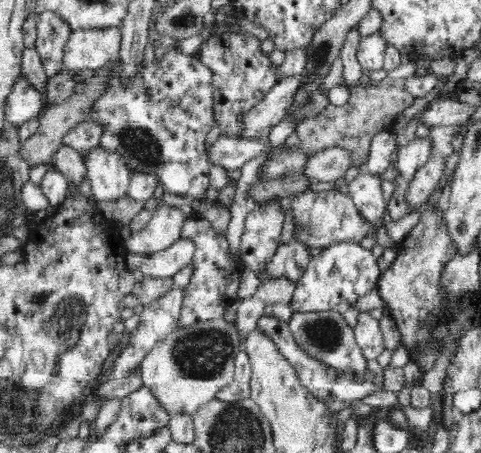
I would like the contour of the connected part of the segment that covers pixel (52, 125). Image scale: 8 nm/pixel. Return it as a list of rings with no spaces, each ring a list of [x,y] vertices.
[[[106,68],[96,70],[96,73],[98,76],[92,76],[83,84],[74,85],[72,96],[64,100],[63,104],[45,106],[39,116],[40,126],[34,134],[20,140],[19,155],[30,167],[40,166],[40,164],[44,164],[48,168],[53,167],[54,154],[58,152],[59,147],[63,146],[66,131],[74,128],[78,123],[88,120],[88,112],[92,102],[103,91],[103,80],[106,80],[107,75]]]

